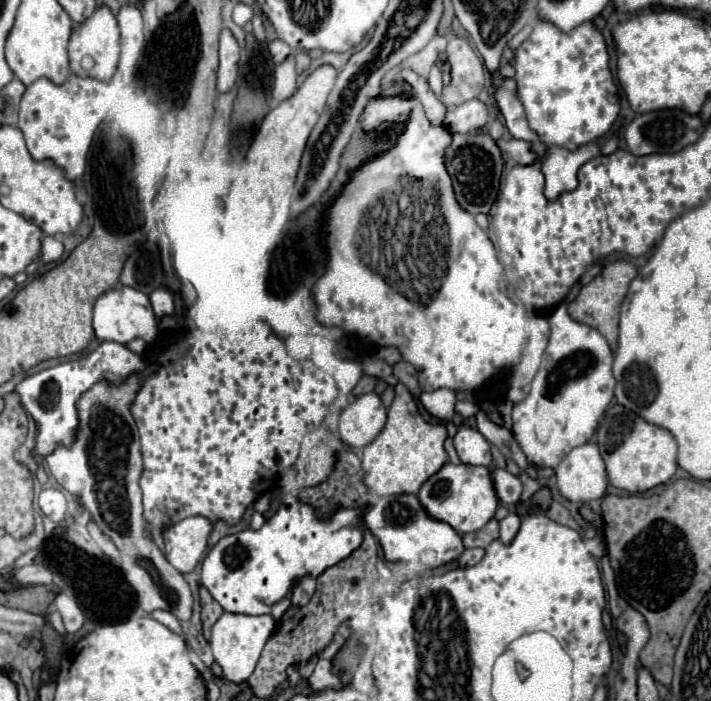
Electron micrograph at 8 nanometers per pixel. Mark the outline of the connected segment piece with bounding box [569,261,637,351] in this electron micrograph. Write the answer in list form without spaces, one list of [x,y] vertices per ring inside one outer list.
[[[615,261],[611,265],[607,265],[589,285],[581,287],[577,299],[569,305],[569,315],[573,319],[577,319],[579,323],[589,323],[589,327],[601,331],[601,335],[605,335],[605,339],[609,341],[611,349],[617,349],[617,329],[619,329],[619,309],[621,303],[627,295],[627,287],[629,283],[635,279],[637,271],[635,265],[629,261]]]

